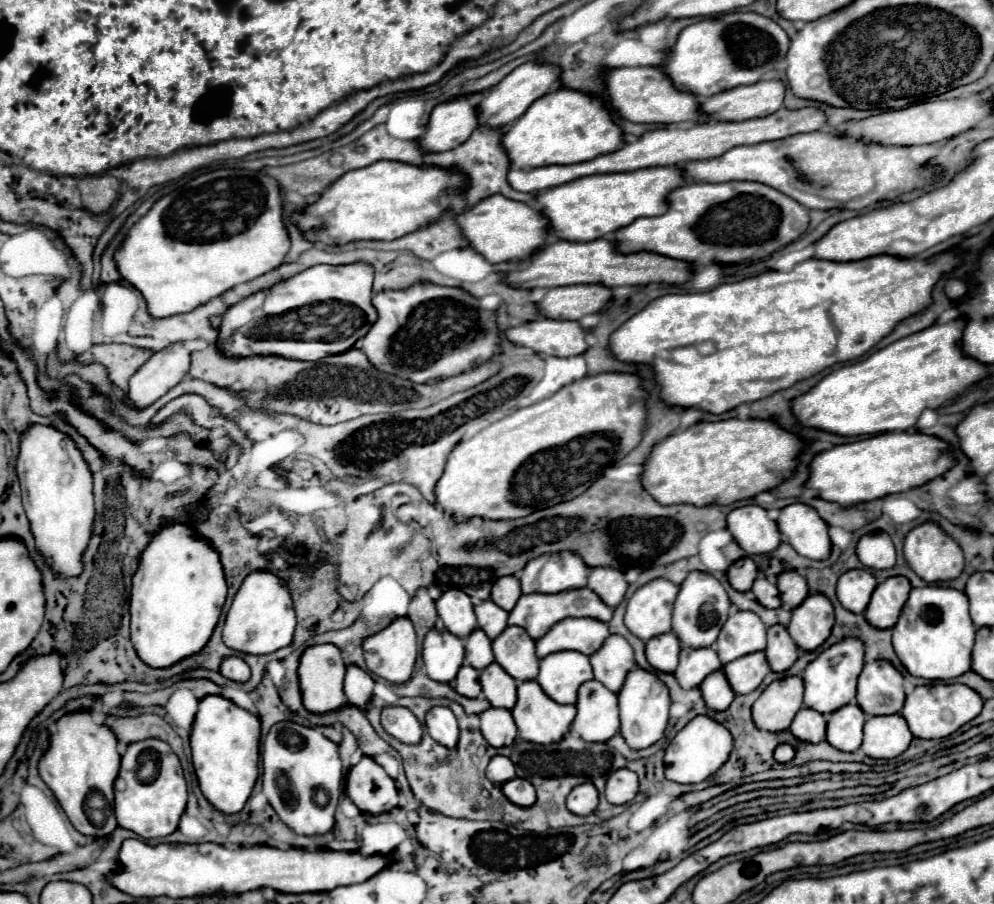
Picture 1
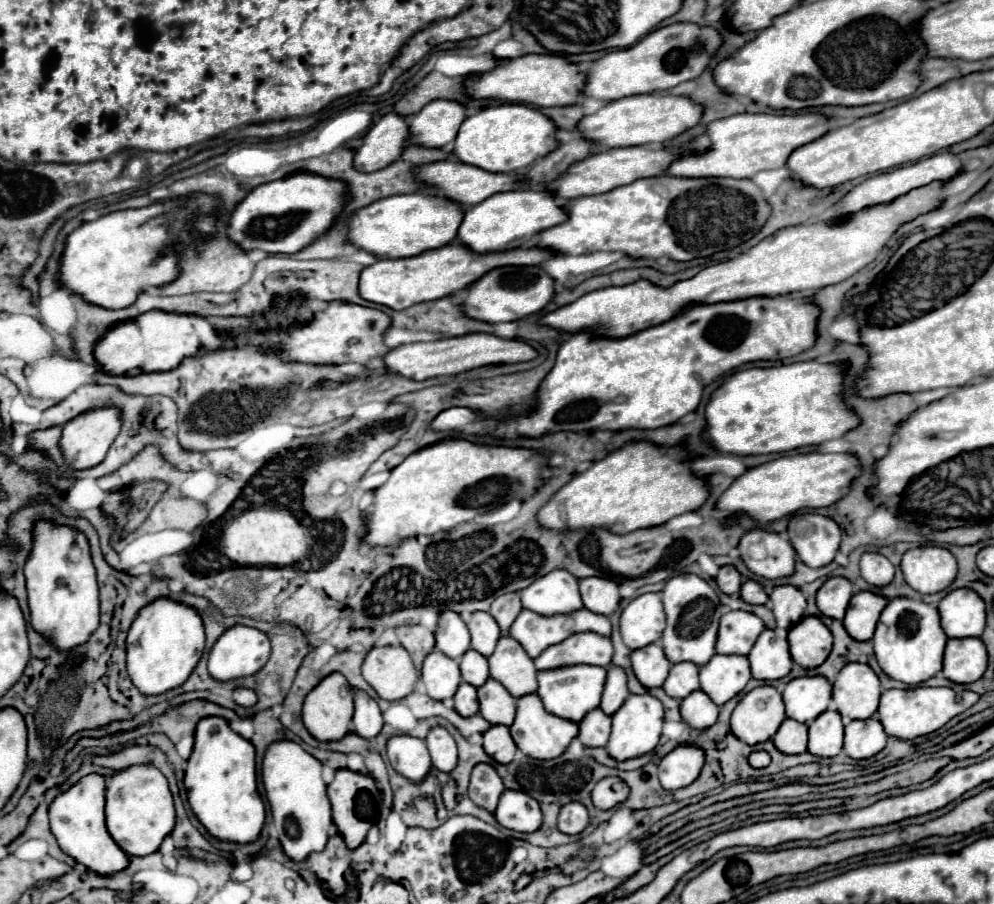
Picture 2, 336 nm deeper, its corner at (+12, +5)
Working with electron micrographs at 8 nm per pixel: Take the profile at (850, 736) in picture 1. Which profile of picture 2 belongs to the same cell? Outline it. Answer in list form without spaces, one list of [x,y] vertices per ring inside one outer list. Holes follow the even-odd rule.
[[[828,709],[818,715],[810,725],[808,751],[818,757],[834,757],[842,751],[844,725],[838,711]]]

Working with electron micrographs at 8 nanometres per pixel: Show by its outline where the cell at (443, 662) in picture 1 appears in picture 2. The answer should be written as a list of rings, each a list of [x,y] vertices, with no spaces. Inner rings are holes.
[[[432,651],[426,655],[420,677],[426,685],[426,693],[438,701],[454,697],[458,685],[462,683],[458,661],[440,651]]]

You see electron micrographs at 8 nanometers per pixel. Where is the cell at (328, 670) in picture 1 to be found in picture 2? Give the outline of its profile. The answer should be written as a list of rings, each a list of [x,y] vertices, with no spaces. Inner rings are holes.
[[[330,673],[306,695],[304,707],[302,707],[302,721],[304,721],[304,727],[318,741],[336,741],[336,739],[342,739],[350,731],[352,713],[354,713],[352,687],[348,685],[342,673]]]

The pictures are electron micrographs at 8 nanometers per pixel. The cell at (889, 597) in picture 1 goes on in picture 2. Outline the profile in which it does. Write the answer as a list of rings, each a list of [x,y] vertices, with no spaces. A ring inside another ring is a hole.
[[[860,591],[850,599],[850,607],[844,617],[844,627],[856,641],[868,641],[874,635],[878,617],[886,607],[886,599],[872,591]]]

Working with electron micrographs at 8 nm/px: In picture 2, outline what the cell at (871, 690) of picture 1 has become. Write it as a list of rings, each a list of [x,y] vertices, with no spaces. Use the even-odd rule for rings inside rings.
[[[848,663],[834,681],[834,707],[846,719],[868,719],[878,709],[882,685],[870,665]]]

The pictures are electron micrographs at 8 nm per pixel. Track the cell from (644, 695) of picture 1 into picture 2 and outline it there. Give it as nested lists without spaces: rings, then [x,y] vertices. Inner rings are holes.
[[[630,695],[624,705],[612,715],[612,733],[606,743],[606,751],[610,757],[616,761],[632,759],[644,753],[650,753],[658,741],[660,741],[660,731],[662,731],[662,721],[664,721],[664,709],[660,701],[652,695]]]

